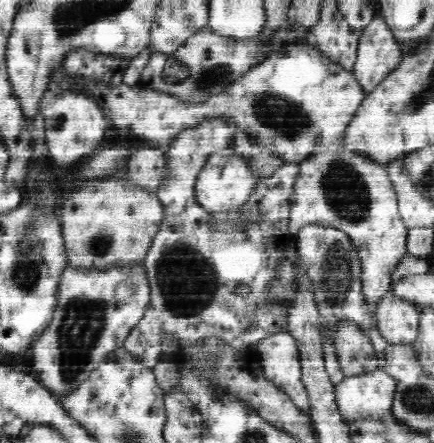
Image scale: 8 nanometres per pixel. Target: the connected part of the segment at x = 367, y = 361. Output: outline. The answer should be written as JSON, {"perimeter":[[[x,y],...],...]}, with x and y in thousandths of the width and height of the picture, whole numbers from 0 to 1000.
{"perimeter":[[[783,729],[765,752],[774,777],[776,813],[795,849],[857,840],[873,828],[873,810],[853,758],[825,736]]]}

